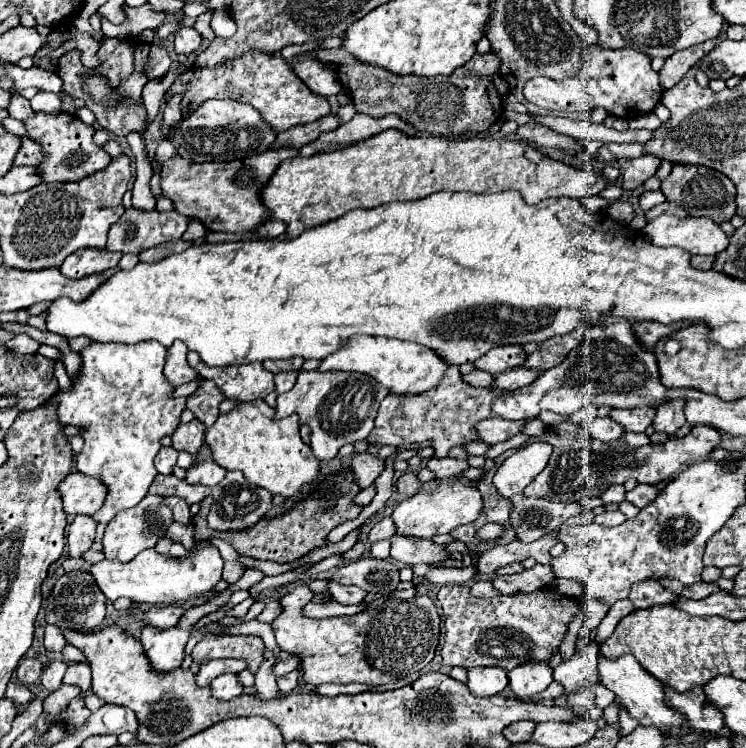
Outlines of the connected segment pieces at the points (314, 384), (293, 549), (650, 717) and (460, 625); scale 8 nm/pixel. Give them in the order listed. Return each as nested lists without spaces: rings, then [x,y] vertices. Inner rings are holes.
[[[299,372],[299,378],[295,386],[277,396],[275,406],[275,420],[297,414],[301,424],[307,424],[311,428],[311,450],[315,458],[319,460],[331,460],[337,456],[339,448],[343,444],[355,444],[359,440],[365,440],[369,432],[375,426],[375,416],[381,400],[389,394],[387,388],[383,388],[379,382],[371,380],[371,376],[357,374],[357,372]],[[339,390],[337,402],[327,402],[329,392]]]
[[[341,470],[337,474],[333,474],[331,478],[319,482],[301,502],[297,502],[289,512],[273,516],[273,518],[263,518],[259,520],[259,524],[253,524],[251,528],[243,528],[243,530],[235,530],[235,532],[219,532],[219,530],[211,530],[207,526],[207,514],[209,508],[213,504],[211,498],[205,498],[201,502],[201,510],[199,514],[193,518],[193,526],[195,526],[195,540],[201,538],[221,538],[225,542],[229,542],[237,552],[249,556],[249,558],[257,558],[257,560],[273,560],[273,562],[293,562],[299,560],[301,556],[305,556],[309,550],[317,548],[317,546],[325,546],[327,544],[327,534],[349,520],[355,520],[363,506],[355,504],[355,496],[361,492],[359,484],[355,482],[355,476],[351,470]]]
[[[623,654],[623,656],[617,656],[615,660],[611,660],[607,656],[599,656],[597,678],[599,678],[599,684],[603,684],[605,688],[609,688],[615,694],[615,702],[611,702],[605,708],[607,724],[617,724],[619,712],[623,709],[629,712],[631,718],[639,720],[641,726],[655,726],[661,732],[665,732],[667,726],[687,728],[687,724],[683,724],[683,716],[675,716],[675,712],[669,712],[669,708],[665,708],[665,704],[663,704],[663,684],[659,680],[655,680],[655,676],[647,674],[645,668],[641,668],[641,664],[635,660],[635,656]]]
[[[447,584],[437,592],[437,600],[443,608],[445,616],[445,644],[443,644],[443,664],[447,666],[463,666],[463,668],[475,668],[475,666],[499,666],[505,670],[511,670],[519,664],[525,664],[527,660],[549,660],[555,648],[561,646],[569,624],[575,620],[579,606],[575,600],[547,588],[537,590],[531,594],[517,594],[517,596],[495,596],[495,598],[475,598],[469,592],[467,584]]]

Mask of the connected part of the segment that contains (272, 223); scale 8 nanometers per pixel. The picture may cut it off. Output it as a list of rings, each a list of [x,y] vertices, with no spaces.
[[[267,220],[261,228],[255,230],[255,234],[259,234],[261,238],[275,238],[275,236],[283,234],[285,228],[287,228],[287,224],[281,220]]]

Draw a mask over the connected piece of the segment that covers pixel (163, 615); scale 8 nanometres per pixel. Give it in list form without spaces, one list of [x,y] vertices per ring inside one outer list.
[[[173,604],[173,606],[163,606],[163,608],[151,608],[145,612],[145,624],[151,624],[159,630],[163,628],[173,628],[181,620],[185,612],[185,606]]]

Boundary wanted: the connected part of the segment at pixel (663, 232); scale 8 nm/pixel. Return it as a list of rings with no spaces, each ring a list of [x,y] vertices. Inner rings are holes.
[[[663,214],[647,222],[643,236],[655,246],[679,246],[689,254],[717,256],[729,244],[725,232],[709,218],[675,218]]]

